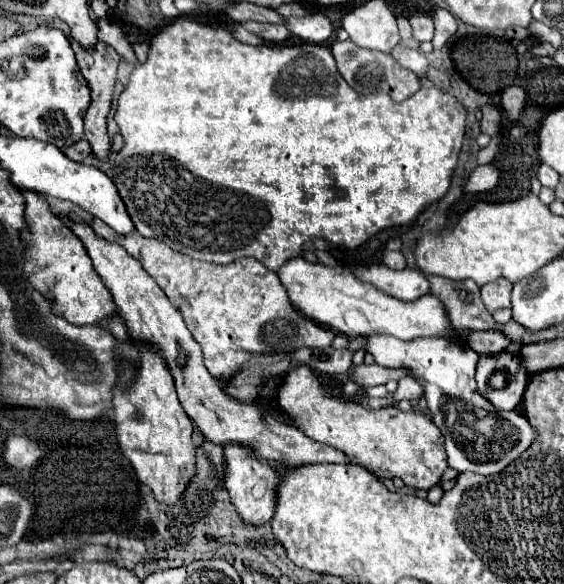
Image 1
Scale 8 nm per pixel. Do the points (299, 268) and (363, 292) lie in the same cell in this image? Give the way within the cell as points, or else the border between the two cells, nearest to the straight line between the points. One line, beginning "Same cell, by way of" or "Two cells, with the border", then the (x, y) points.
Same cell, by way of (318, 284), (347, 288)

